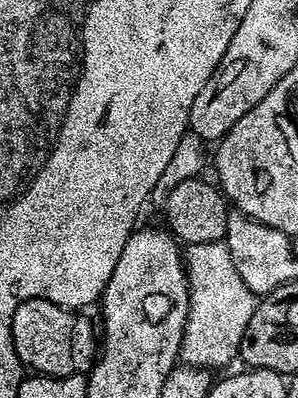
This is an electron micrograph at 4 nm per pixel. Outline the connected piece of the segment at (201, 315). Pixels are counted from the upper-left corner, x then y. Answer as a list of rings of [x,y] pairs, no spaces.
[[[225,240],[185,246],[184,264],[186,278],[190,284],[190,306],[188,307],[188,319],[184,323],[184,335],[180,339],[179,362],[203,371],[222,369],[233,357],[235,360],[239,356],[244,331],[248,327],[248,319],[252,319],[256,294],[248,291],[244,279],[240,279],[239,273],[236,272],[236,266],[232,264],[232,255],[228,255]]]

